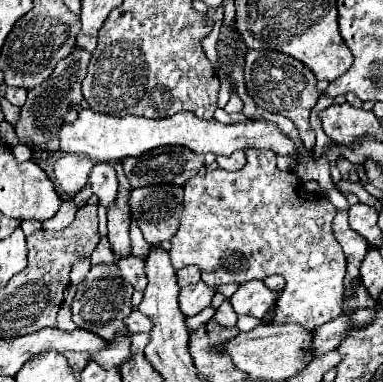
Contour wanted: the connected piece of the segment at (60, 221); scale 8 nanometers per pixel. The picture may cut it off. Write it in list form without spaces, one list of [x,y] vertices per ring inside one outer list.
[[[65,199],[63,205],[61,205],[61,209],[57,211],[57,215],[51,217],[51,219],[47,219],[47,221],[43,223],[43,227],[45,227],[45,229],[63,229],[63,227],[67,227],[67,225],[73,221],[75,213],[77,213],[77,207],[71,205],[69,199]]]

